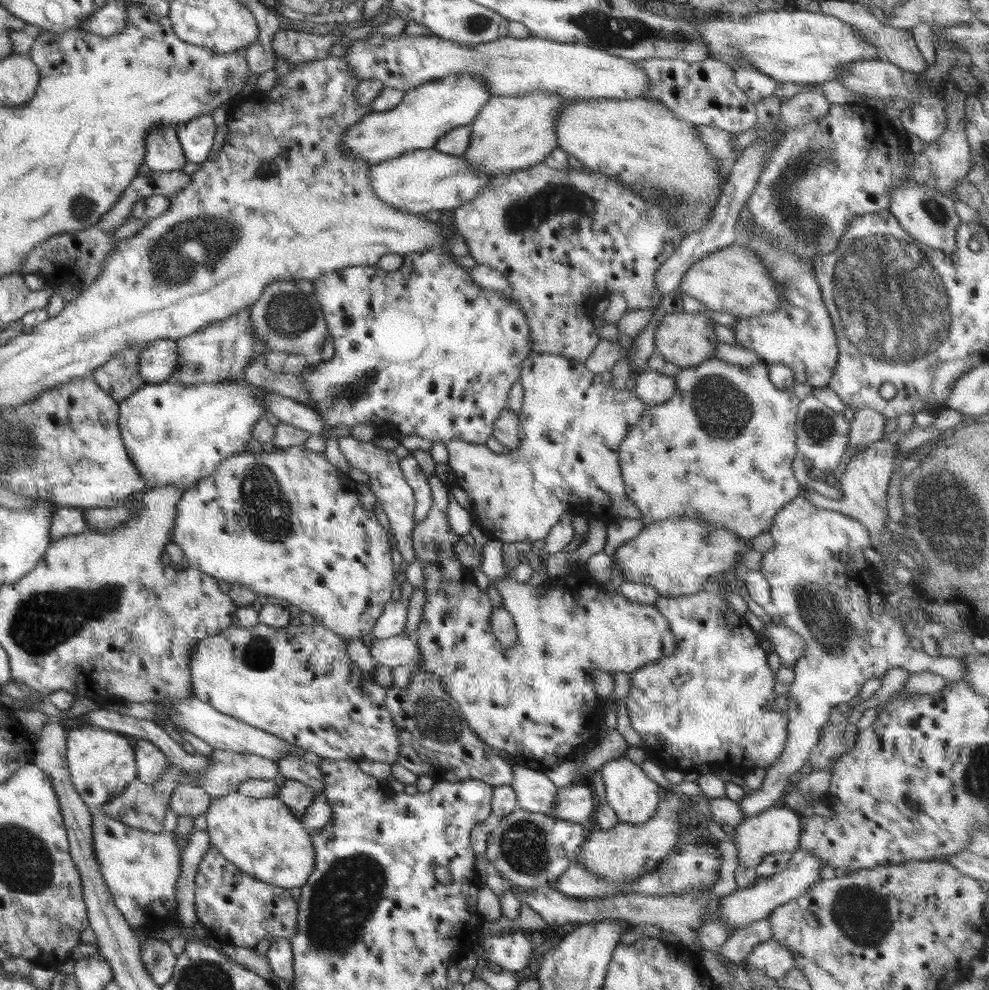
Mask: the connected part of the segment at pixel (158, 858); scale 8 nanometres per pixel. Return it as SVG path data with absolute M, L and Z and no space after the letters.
M92 810L94 853L100 863L104 883L108 885L125 921L134 928L149 932L164 924L179 924L175 886L180 878L182 852L174 834L153 834L150 831L126 826L100 810Z

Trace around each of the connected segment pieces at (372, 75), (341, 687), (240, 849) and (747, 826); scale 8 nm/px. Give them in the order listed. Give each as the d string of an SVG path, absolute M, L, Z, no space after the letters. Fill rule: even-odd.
M374 32L368 38L353 41L344 55L351 72L360 82L376 79L386 87L403 91L461 72L481 76L492 97L522 96L545 90L572 100L631 99L643 98L649 89L649 78L637 61L582 43L534 36L515 38L508 35L492 42L463 45L436 35L384 36L382 32Z
M260 622L251 627L243 627L240 624L236 627L230 625L226 630L222 630L220 634L216 634L216 636L210 636L210 638L204 638L204 640L195 642L189 660L193 694L202 702L210 703L210 706L218 710L218 712L223 712L228 716L238 718L239 720L251 724L260 730L265 730L298 748L303 748L304 750L313 752L323 758L357 761L358 759L367 756L369 759L378 762L393 763L397 760L399 753L399 740L397 730L392 724L389 708L385 703L388 687L380 686L372 680L364 678L360 669L356 667L357 664L346 655L347 644L348 640L346 638L340 637L338 634L332 632L332 630L328 630L323 624L316 622L307 626L288 624L282 628L263 625Z
M238 793L216 797L205 810L211 845L245 874L281 887L301 887L314 871L310 835L285 802L277 796L252 798Z
M783 804L772 806L753 817L744 818L733 830L734 846L738 851L736 854L738 865L755 870L756 866L762 863L762 858L775 851L787 851L793 854L799 849L803 827L801 814Z

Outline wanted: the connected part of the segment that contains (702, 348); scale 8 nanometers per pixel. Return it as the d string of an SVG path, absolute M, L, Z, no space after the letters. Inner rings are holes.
M670 313L665 314L654 332L655 353L670 360L682 369L700 366L702 362L715 357L715 348L720 344L712 325L716 324L710 317L700 313Z

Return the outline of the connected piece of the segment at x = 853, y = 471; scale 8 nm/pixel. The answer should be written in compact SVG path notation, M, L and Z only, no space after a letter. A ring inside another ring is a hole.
M917 425L908 432L908 434L900 434L900 432L890 432L889 434L884 433L883 439L876 443L874 447L862 449L859 453L856 453L847 463L841 476L841 489L843 493L843 498L840 500L826 500L817 498L814 496L812 491L807 491L802 489L802 496L808 499L808 502L812 501L812 505L817 509L827 509L832 511L846 513L851 516L854 520L861 522L871 534L871 544L873 548L878 548L878 546L873 546L873 544L880 544L880 534L882 534L882 528L886 526L885 520L887 516L887 491L888 482L890 477L893 476L892 469L894 468L894 462L903 461L909 456L910 450L912 448L917 448L920 444L926 444L926 434L924 430L921 430Z

